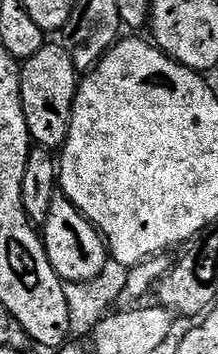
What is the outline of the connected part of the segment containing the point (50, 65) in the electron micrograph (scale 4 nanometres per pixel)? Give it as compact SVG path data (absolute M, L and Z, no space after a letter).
M44 43L43 48L33 54L33 58L22 61L19 74L21 102L27 129L38 147L59 150L67 141L80 79L80 73L73 66L69 54L58 43Z

